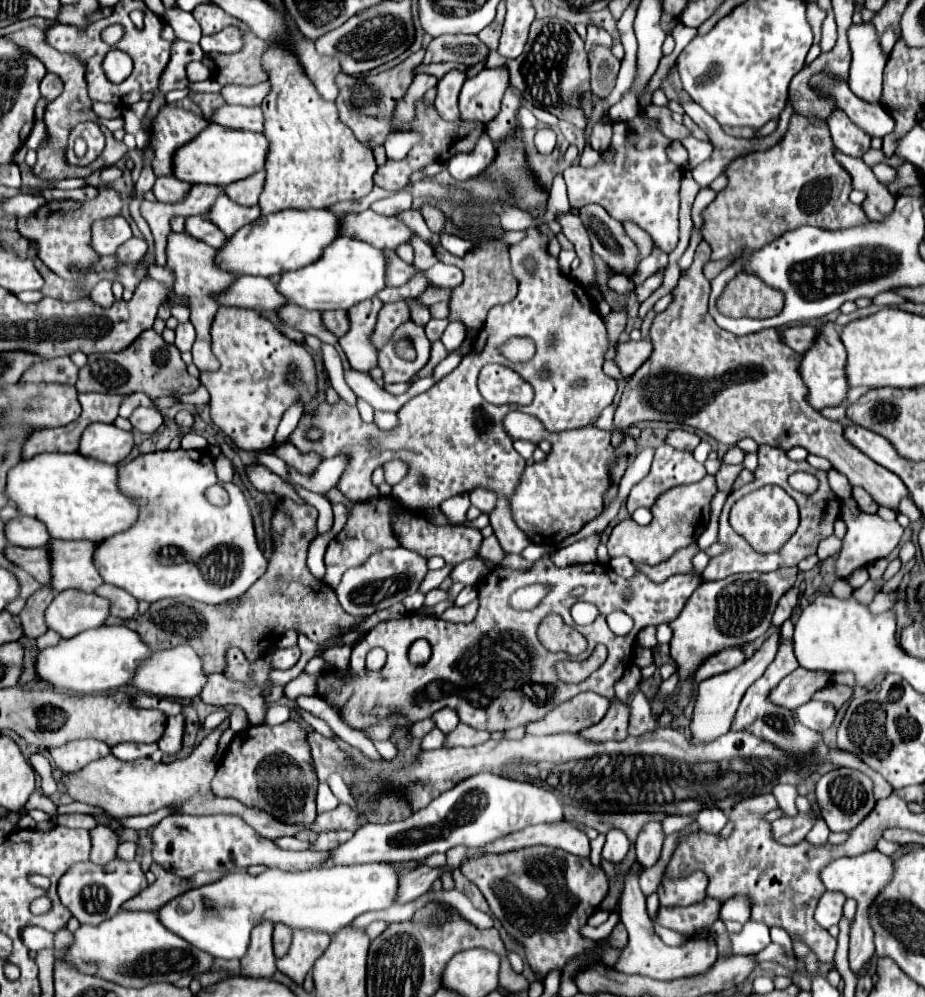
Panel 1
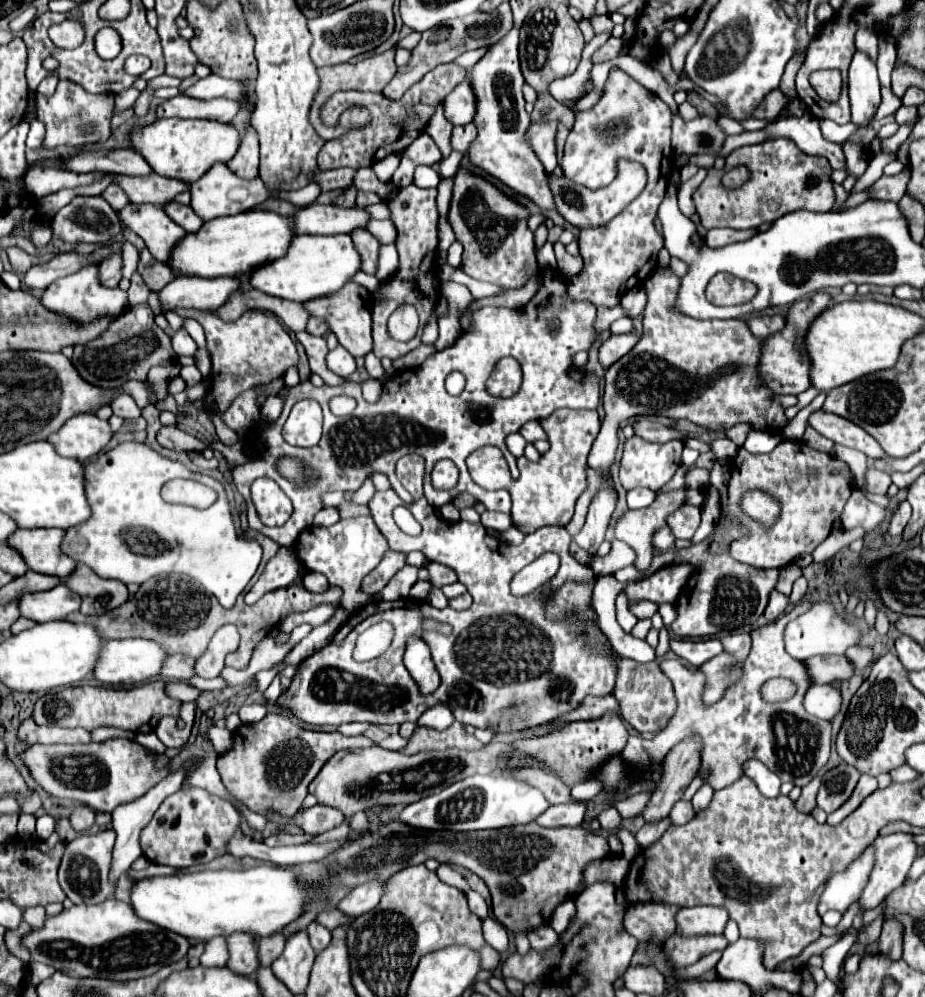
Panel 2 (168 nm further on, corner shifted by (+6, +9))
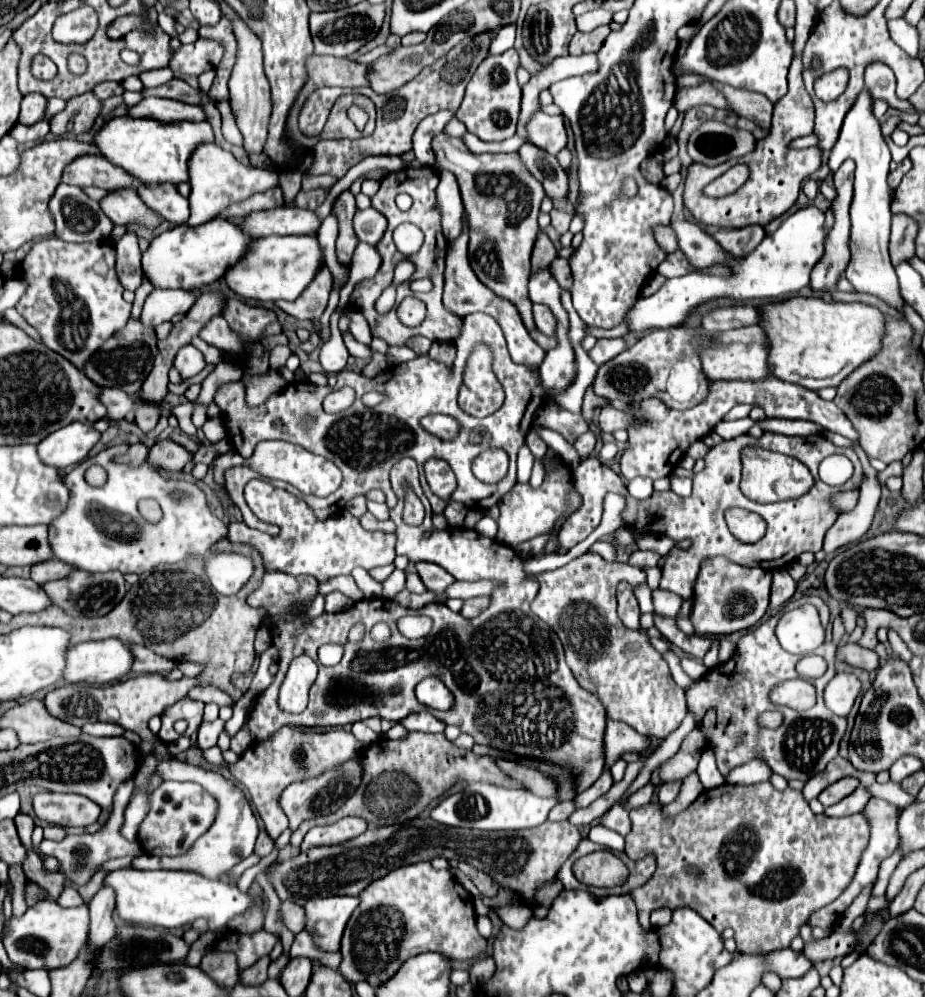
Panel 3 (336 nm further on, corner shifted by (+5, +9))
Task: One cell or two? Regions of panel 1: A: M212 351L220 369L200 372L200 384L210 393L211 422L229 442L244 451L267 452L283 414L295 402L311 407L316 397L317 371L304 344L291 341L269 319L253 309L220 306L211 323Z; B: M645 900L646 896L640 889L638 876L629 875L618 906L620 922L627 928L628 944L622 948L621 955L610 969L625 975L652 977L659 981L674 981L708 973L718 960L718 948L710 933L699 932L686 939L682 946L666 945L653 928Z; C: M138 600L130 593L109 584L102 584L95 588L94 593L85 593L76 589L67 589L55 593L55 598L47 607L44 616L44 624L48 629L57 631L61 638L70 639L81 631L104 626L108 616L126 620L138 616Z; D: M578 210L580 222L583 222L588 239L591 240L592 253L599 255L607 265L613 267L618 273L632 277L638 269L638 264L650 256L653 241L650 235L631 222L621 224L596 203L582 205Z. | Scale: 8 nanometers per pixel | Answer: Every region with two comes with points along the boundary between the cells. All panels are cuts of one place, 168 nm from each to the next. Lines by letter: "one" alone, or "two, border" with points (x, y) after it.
A: one
B: one
C: two, border (94, 594), (98, 594), (107, 601), (108, 615)
D: two, border (624, 224), (623, 227), (626, 235), (636, 247), (635, 262), (637, 264)

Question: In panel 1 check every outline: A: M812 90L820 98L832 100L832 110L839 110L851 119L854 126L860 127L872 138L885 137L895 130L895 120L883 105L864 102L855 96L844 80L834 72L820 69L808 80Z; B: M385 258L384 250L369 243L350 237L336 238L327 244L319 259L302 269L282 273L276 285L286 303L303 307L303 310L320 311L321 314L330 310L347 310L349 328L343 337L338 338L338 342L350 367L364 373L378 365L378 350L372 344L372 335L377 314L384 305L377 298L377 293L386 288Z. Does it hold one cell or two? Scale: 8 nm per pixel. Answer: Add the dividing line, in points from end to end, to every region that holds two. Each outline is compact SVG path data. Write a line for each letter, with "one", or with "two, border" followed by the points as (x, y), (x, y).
A: one
B: two, border (376, 296), (366, 298), (354, 304), (348, 310)

